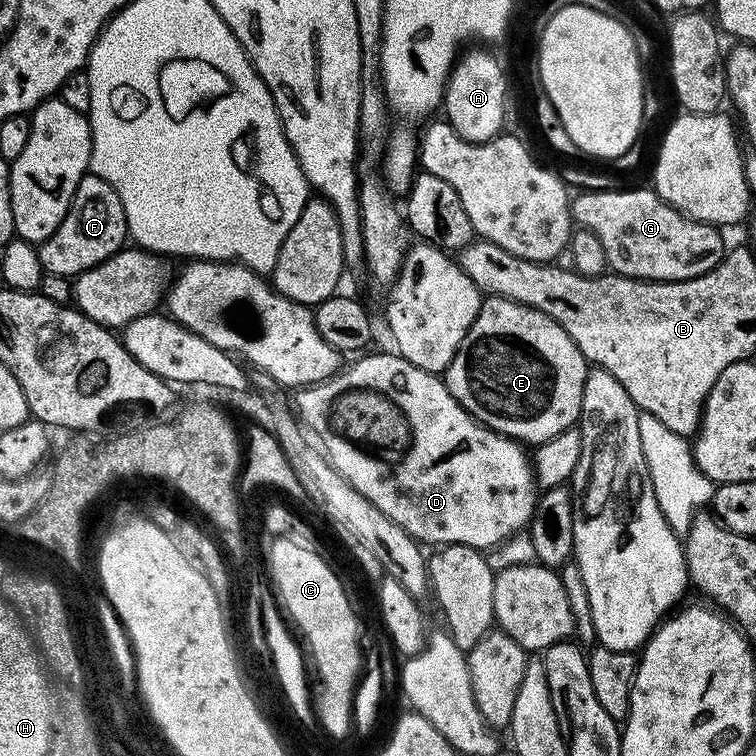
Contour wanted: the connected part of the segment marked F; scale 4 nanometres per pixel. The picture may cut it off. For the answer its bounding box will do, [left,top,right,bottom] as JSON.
[38,174,128,278]

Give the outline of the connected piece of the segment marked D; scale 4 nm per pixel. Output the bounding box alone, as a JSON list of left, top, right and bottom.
[295,354,538,550]

